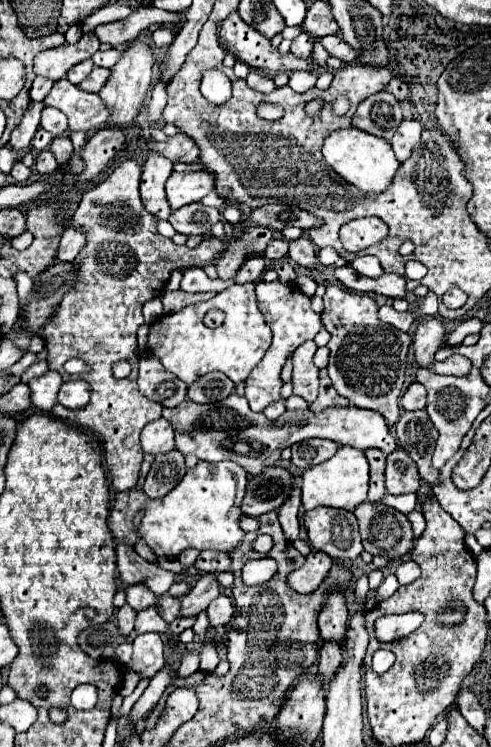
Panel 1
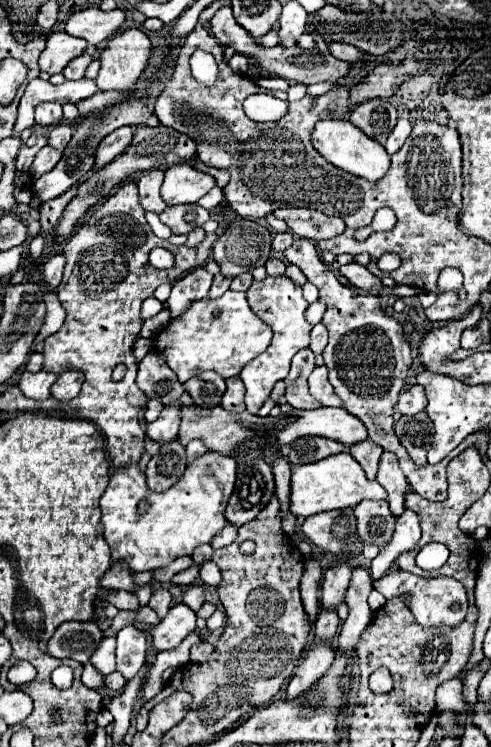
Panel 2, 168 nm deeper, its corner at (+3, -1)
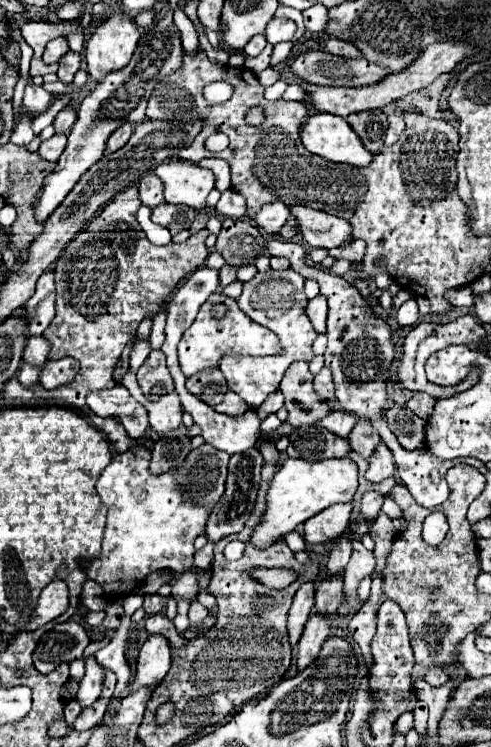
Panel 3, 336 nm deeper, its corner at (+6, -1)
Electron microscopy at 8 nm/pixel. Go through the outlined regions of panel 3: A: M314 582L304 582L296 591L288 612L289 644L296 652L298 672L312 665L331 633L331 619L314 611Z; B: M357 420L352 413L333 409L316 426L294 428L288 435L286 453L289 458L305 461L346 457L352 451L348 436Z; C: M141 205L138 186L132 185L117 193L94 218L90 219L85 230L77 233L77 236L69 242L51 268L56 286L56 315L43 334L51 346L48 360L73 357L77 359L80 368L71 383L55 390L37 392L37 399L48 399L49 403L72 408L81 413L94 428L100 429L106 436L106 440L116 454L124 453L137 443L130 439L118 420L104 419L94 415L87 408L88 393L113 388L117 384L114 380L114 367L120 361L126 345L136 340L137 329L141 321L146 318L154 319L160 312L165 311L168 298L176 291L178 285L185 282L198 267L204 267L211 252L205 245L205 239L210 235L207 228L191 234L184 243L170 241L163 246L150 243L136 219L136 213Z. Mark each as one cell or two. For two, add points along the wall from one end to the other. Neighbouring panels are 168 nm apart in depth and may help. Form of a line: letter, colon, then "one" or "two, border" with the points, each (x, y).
A: two, border (313, 611), (302, 628), (295, 650)
B: two, border (317, 425), (332, 431), (347, 438)
C: one

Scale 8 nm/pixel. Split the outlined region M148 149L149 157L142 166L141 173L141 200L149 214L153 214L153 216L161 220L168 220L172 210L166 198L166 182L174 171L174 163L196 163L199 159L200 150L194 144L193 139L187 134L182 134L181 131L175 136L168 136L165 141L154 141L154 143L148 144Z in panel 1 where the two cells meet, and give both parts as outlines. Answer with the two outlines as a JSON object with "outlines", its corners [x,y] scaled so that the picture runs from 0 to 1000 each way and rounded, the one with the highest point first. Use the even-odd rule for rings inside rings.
{"outlines":[[[[369,175],[356,182],[342,182],[336,189],[314,189],[301,193],[301,199],[354,218],[399,218],[407,205],[393,186],[381,179],[371,179]]],[[[301,202],[303,210],[289,222],[285,261],[295,281],[328,295],[348,288],[338,265],[338,244],[354,229],[354,217],[318,203]]]]}

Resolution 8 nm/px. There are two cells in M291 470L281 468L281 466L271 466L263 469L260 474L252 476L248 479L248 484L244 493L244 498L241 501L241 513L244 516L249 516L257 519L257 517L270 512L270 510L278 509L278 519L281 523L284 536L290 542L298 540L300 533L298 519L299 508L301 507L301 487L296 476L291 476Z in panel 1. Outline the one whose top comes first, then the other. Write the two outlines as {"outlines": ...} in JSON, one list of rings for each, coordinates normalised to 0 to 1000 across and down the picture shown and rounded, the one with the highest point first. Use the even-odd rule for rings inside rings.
{"outlines":[[[[558,622],[505,641],[507,647],[489,675],[491,687],[523,695],[574,677],[591,664],[603,641],[593,633],[593,629]]],[[[601,641],[591,664],[566,680],[566,695],[572,700],[572,708],[576,708],[578,718],[591,726],[607,723],[611,714],[607,685],[613,675],[613,652],[609,643]]]]}

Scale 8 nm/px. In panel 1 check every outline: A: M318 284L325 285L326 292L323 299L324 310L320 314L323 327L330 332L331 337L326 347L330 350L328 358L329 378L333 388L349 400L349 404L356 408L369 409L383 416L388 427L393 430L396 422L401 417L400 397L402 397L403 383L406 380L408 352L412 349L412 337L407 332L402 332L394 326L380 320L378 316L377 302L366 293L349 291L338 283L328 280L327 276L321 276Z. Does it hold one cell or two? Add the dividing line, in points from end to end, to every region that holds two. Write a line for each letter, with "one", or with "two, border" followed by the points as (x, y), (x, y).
A: one

